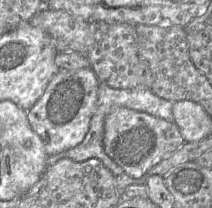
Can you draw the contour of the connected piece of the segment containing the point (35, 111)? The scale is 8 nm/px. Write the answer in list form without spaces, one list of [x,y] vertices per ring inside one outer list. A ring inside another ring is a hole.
[[[91,67],[77,70],[60,69],[43,95],[27,111],[31,128],[42,139],[48,156],[79,145],[85,138],[96,110],[100,81]]]

